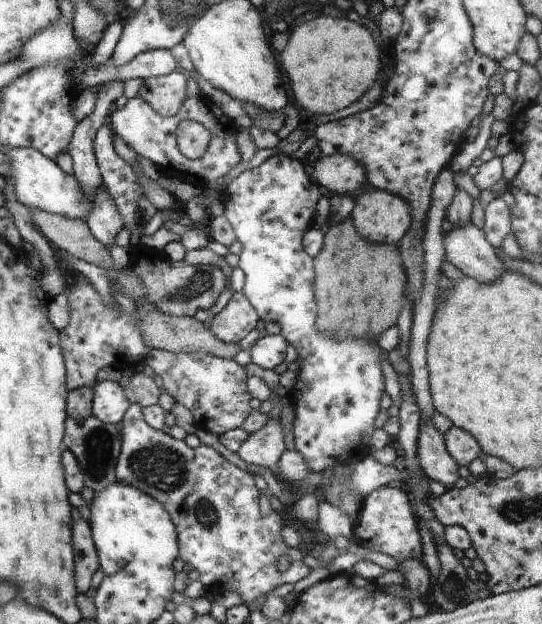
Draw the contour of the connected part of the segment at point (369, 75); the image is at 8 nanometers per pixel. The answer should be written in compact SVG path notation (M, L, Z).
M329 16L307 21L289 33L281 65L301 109L315 115L332 114L359 100L382 73L380 51L365 26Z

